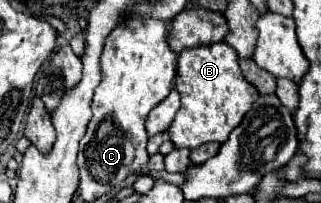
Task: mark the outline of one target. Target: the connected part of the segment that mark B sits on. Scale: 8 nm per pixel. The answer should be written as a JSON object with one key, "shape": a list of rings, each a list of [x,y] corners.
{"shape":[[[227,43],[199,45],[183,49],[179,53],[175,89],[181,95],[181,109],[177,111],[169,133],[175,147],[195,149],[209,141],[225,143],[229,133],[241,123],[245,113],[251,109],[259,91],[245,81],[237,51]]]}

